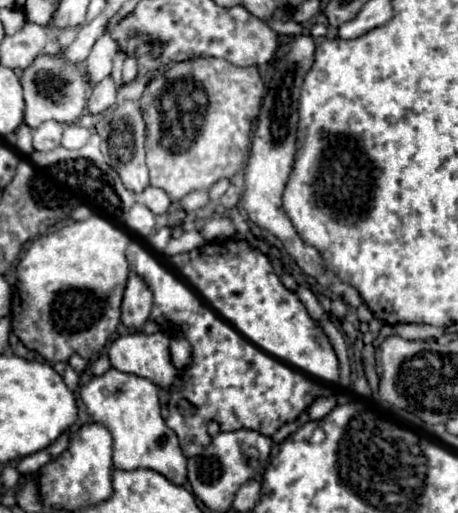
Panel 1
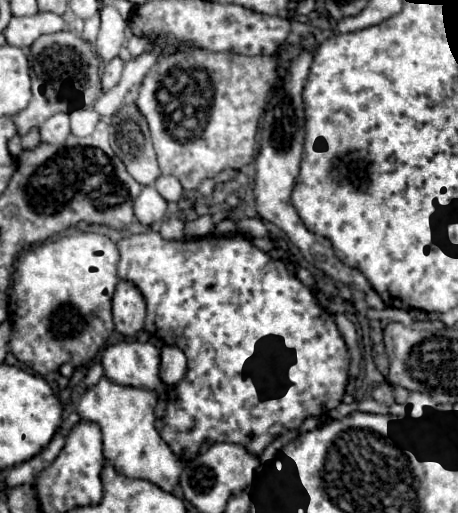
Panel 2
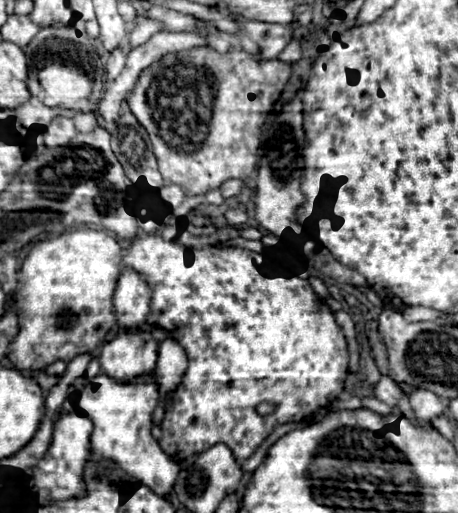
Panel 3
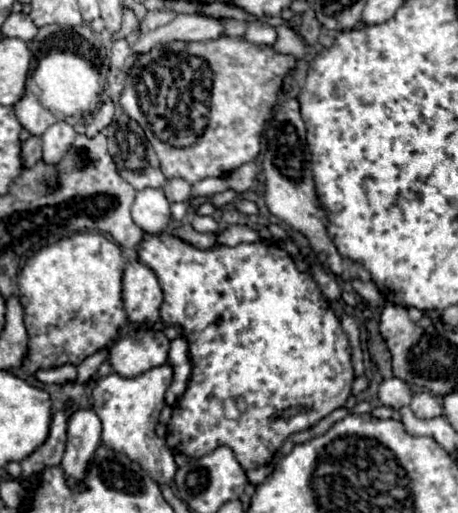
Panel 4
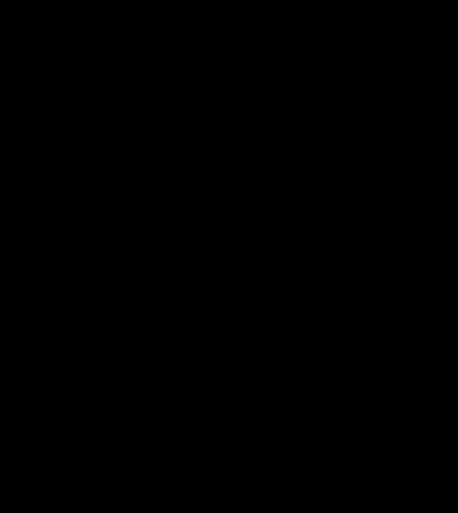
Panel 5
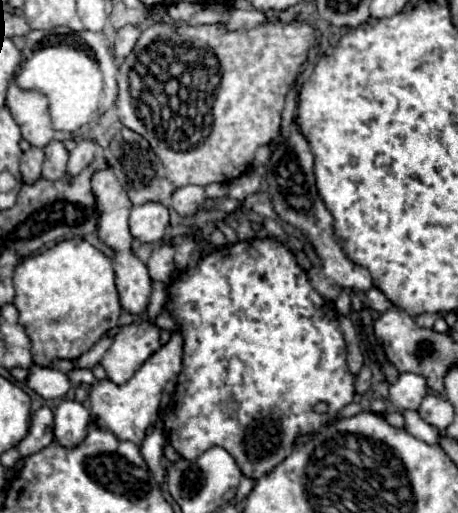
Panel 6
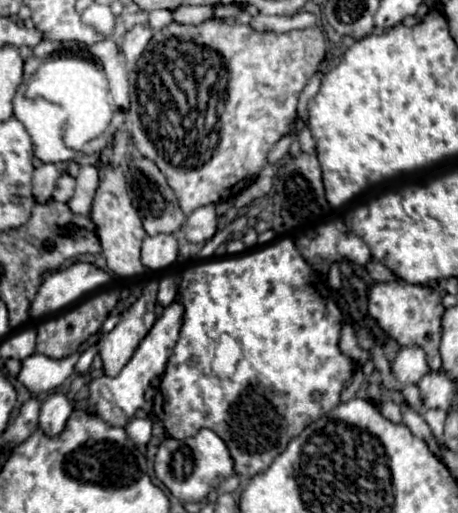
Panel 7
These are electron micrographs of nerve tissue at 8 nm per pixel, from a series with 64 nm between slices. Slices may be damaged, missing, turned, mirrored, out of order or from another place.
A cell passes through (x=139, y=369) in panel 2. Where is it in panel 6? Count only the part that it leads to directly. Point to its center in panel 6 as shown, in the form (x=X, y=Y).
(x=136, y=343)

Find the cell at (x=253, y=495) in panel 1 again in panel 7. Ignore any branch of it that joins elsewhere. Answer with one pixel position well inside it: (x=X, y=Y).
(x=225, y=510)

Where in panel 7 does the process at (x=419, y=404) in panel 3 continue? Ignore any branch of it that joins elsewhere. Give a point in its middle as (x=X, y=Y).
(x=436, y=391)

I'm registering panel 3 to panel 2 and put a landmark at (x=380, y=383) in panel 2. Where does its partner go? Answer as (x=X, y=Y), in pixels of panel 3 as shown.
(x=378, y=379)

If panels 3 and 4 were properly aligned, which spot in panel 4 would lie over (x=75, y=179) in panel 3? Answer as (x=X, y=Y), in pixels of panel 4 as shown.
(x=72, y=180)

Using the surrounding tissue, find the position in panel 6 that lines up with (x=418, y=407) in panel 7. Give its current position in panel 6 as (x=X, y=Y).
(x=429, y=424)

